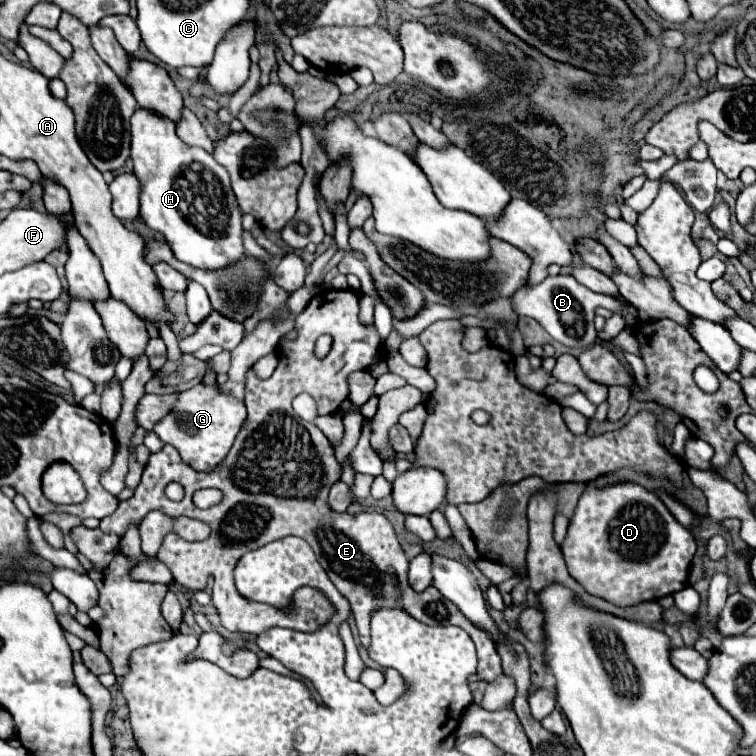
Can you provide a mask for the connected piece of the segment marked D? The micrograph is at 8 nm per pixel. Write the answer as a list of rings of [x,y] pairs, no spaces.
[[[597,481],[585,483],[585,491],[579,497],[575,513],[569,523],[567,537],[561,545],[567,569],[571,577],[587,589],[589,595],[597,595],[613,601],[615,605],[635,605],[641,601],[657,601],[687,585],[687,573],[691,557],[695,555],[695,539],[683,529],[663,501],[633,481],[619,481],[605,487],[597,487]]]

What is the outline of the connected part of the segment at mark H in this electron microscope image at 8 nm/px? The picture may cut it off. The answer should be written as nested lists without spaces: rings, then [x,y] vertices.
[[[137,109],[131,117],[131,159],[141,181],[141,219],[149,229],[155,229],[165,237],[179,261],[205,271],[223,271],[247,257],[241,237],[243,211],[239,209],[231,189],[227,169],[223,169],[223,165],[219,165],[211,153],[185,145],[177,137],[173,121],[167,121],[165,117],[159,117],[147,109]]]

